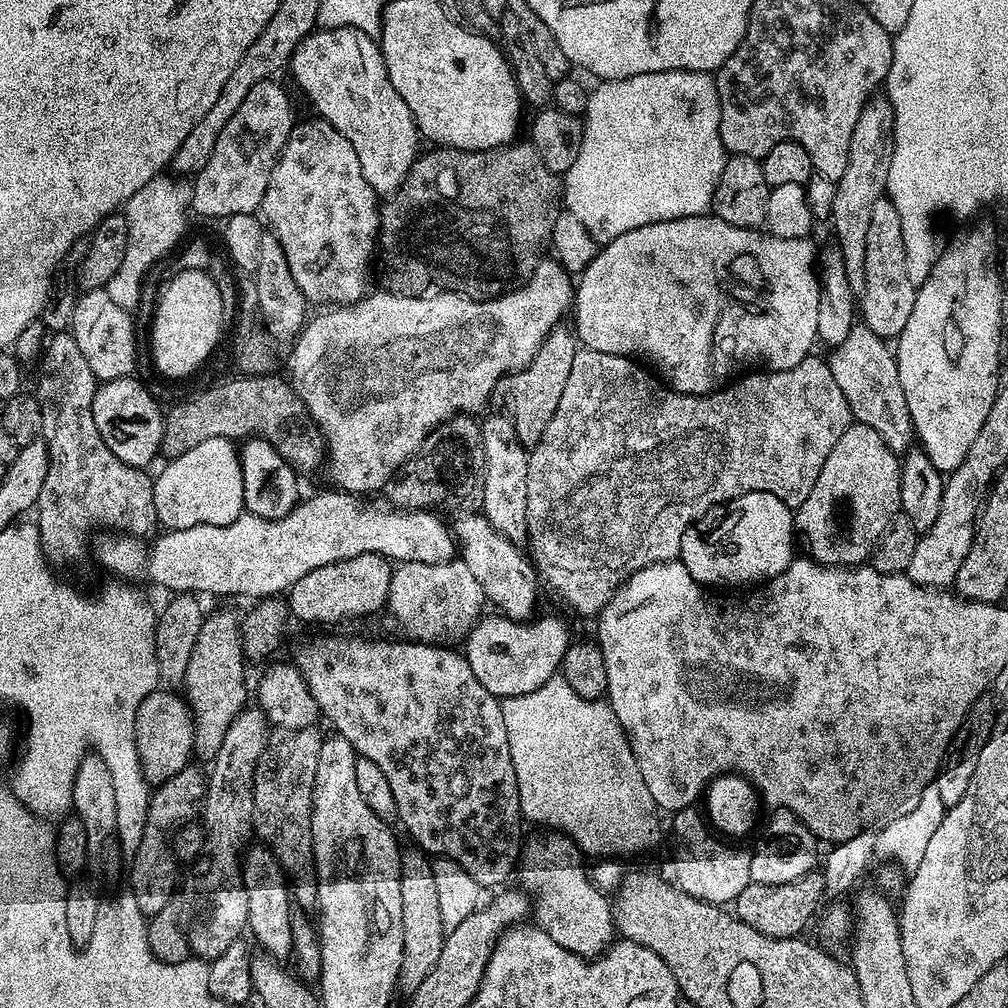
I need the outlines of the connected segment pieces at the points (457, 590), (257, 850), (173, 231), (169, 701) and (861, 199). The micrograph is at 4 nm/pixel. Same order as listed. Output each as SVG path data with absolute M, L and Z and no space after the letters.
M459 558L441 564L400 562L393 567L386 612L400 623L401 633L413 641L441 646L456 642L452 640L463 641L485 608L482 586Z
M260 842L250 848L243 853L240 869L240 877L244 879L246 890L247 931L256 935L257 942L261 944L259 947L265 953L275 958L291 957L294 906L290 901L290 884L284 881L286 873L271 848Z
M161 174L146 182L146 186L138 190L138 194L134 194L124 203L122 214L128 223L126 254L122 258L122 266L118 266L118 274L114 274L114 278L110 278L106 285L106 291L115 305L135 310L140 304L140 291L144 288L148 271L176 243L179 245L185 239L184 231L188 228L188 216L190 217L192 206L192 184L184 180L187 179Z
M157 690L142 698L142 706L138 706L137 720L134 722L133 734L136 736L137 756L140 759L142 774L148 785L164 784L174 774L189 767L194 754L192 742L192 713L188 710L188 702L183 695L176 696L172 690Z
M876 94L864 103L862 114L858 114L858 122L854 122L854 134L850 134L850 158L846 158L846 171L842 178L835 181L836 193L830 219L832 232L836 235L835 247L839 248L841 262L844 264L845 278L853 293L860 294L864 290L866 278L866 234L870 231L870 218L874 215L874 202L878 202L887 193L888 175L890 174L890 158L894 154L894 110L887 95Z

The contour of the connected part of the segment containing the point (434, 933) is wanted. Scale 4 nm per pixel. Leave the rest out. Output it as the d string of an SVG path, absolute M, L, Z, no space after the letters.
M415 846L400 853L400 889L402 890L402 962L398 988L411 994L422 986L422 978L434 970L438 954L442 954L446 929L442 926L442 913L438 910L438 886L434 883L433 861Z

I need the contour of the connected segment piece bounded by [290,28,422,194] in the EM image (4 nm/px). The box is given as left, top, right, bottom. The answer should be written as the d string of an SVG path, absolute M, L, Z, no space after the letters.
M320 28L312 31L294 50L290 61L291 72L293 82L312 103L316 111L313 113L319 119L330 122L330 126L334 126L334 130L338 130L338 134L354 146L354 154L358 154L358 162L362 162L362 174L366 174L366 182L370 182L372 189L377 194L395 192L418 158L416 147L422 144L422 140L410 114L410 106L402 102L398 90L394 90L390 82L379 43L369 33L357 28Z

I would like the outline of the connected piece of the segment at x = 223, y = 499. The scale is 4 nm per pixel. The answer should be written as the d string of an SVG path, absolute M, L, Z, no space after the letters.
M225 436L210 438L165 465L160 473L155 473L152 482L156 519L165 529L199 524L226 526L244 512L240 453L237 445Z

